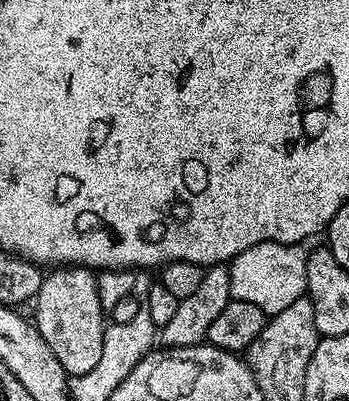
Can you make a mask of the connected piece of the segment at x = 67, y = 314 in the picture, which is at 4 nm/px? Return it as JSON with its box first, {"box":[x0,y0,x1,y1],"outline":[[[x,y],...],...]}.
{"box":[34,267,106,375],"outline":[[[61,267],[45,274],[42,289],[34,300],[34,325],[50,345],[50,353],[58,357],[58,365],[69,375],[90,373],[102,357],[102,337],[106,326],[106,312],[99,300],[97,276],[87,267]]]}

